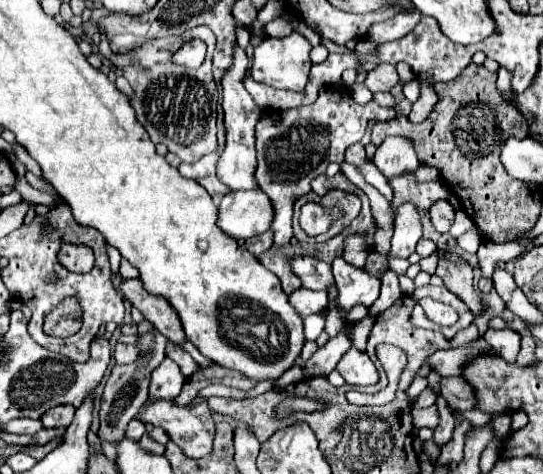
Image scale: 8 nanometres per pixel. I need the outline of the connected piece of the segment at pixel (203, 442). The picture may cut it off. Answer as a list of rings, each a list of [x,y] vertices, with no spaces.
[[[146,400],[138,412],[138,418],[142,422],[150,422],[154,426],[164,428],[164,432],[184,450],[188,458],[204,458],[208,452],[212,452],[212,440],[214,440],[214,422],[210,418],[210,410],[206,400],[202,400],[198,406],[186,404],[178,406],[174,400]]]

